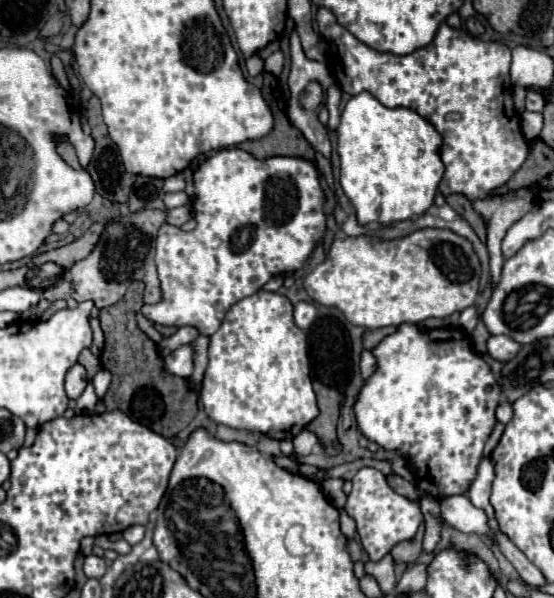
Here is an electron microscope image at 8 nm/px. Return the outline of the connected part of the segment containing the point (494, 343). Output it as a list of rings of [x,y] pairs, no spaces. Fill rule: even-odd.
[[[491,336],[491,338],[487,340],[487,350],[489,350],[489,354],[491,354],[495,360],[507,362],[507,360],[511,360],[511,358],[521,350],[521,344],[517,344],[517,342],[511,340],[509,336]]]

